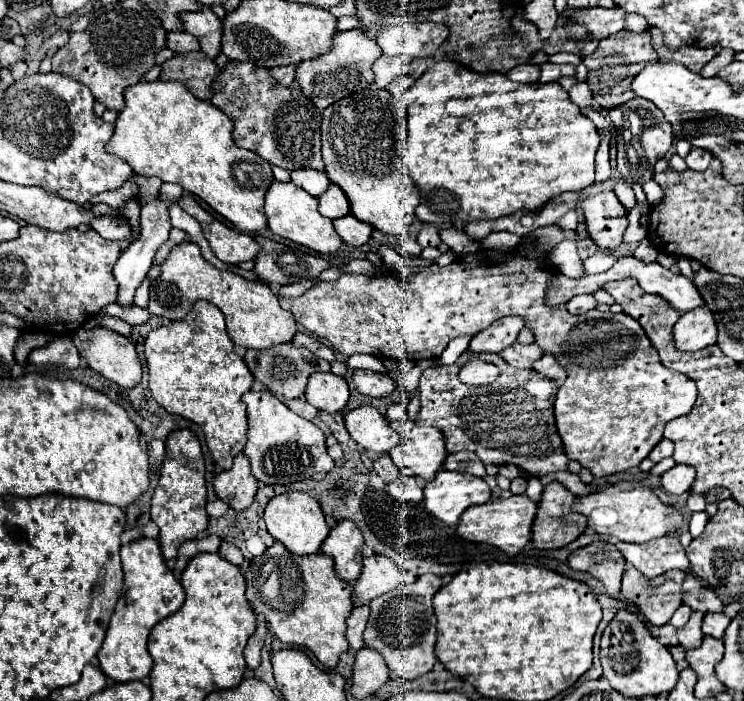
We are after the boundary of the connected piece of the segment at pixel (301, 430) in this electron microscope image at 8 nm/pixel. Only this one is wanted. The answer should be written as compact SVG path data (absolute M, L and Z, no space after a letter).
M246 392L242 400L248 406L248 442L244 454L250 458L252 474L264 484L292 484L306 478L324 476L334 468L334 460L326 452L324 432L294 414L270 392Z

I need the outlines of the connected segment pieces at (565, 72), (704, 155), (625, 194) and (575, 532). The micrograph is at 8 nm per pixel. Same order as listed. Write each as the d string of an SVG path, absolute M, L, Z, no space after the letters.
M546 62L540 68L542 68L540 82L556 82L562 76L574 76L576 74L574 66L570 66L570 64L552 64L552 62Z
M692 148L690 154L684 158L690 170L706 170L712 160L712 152L704 148Z
M620 182L620 184L616 184L616 186L614 186L614 192L616 192L618 200L624 204L624 208L626 208L626 210L630 210L630 208L636 204L636 198L634 198L634 192L632 192L630 184Z
M558 480L544 488L532 528L532 542L536 548L562 548L586 530L586 518L572 510L576 500L578 498Z

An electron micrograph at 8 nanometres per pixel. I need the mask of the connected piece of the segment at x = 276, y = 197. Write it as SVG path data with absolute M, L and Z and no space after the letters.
M274 180L272 186L268 188L264 210L266 210L266 216L268 216L268 228L282 238L288 238L296 244L312 248L320 254L332 254L342 246L342 238L336 234L332 220L324 218L318 212L318 200L314 196L310 196L306 190L294 186L292 182L282 184L282 182Z

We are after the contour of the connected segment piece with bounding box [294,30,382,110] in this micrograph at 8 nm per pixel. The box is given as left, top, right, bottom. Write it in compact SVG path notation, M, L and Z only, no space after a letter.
M348 30L348 32L336 32L334 34L334 50L330 54L324 54L322 58L314 58L310 62L302 62L296 68L294 82L298 84L300 92L314 102L316 108L324 110L326 106L334 104L336 100L364 90L372 80L372 64L380 56L380 48L372 38L366 38L364 30Z

